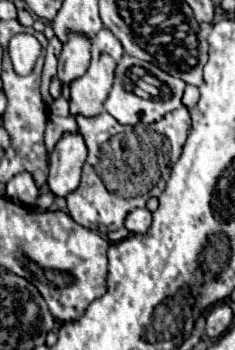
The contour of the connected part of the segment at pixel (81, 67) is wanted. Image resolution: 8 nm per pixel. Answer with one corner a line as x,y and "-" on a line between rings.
69,33
67,41
63,43
63,51
59,55
59,81
71,83
73,79
81,77
91,61
91,39
83,33

